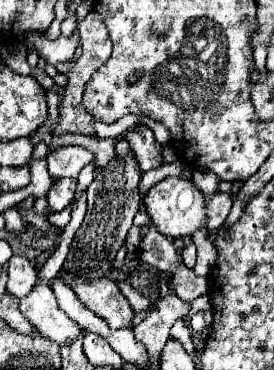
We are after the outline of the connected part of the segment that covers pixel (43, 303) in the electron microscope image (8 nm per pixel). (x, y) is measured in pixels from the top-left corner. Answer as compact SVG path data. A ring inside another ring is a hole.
M38 283L28 297L20 299L20 311L44 337L58 345L72 345L80 335L80 327L56 305L48 285Z

